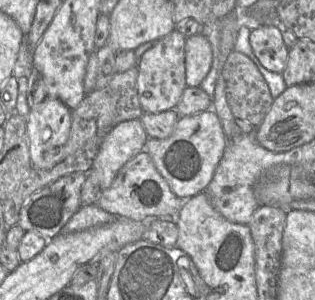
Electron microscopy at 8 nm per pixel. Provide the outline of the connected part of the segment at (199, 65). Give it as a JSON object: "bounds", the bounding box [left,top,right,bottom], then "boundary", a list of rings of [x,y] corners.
{"bounds":[185,32,213,87],"boundary":[[[201,32],[185,40],[185,75],[186,85],[198,87],[211,69],[213,60],[209,40]]]}

